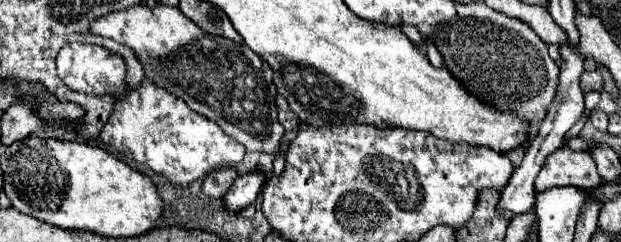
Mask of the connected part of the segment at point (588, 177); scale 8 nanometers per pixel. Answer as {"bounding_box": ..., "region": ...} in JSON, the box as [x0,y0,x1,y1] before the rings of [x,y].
{"bounding_box":[535,146,603,192],"region":[[[561,146],[543,164],[535,180],[535,190],[549,190],[555,186],[573,186],[585,192],[597,190],[603,180],[597,174],[595,160],[589,152],[575,152],[569,146]]]}

